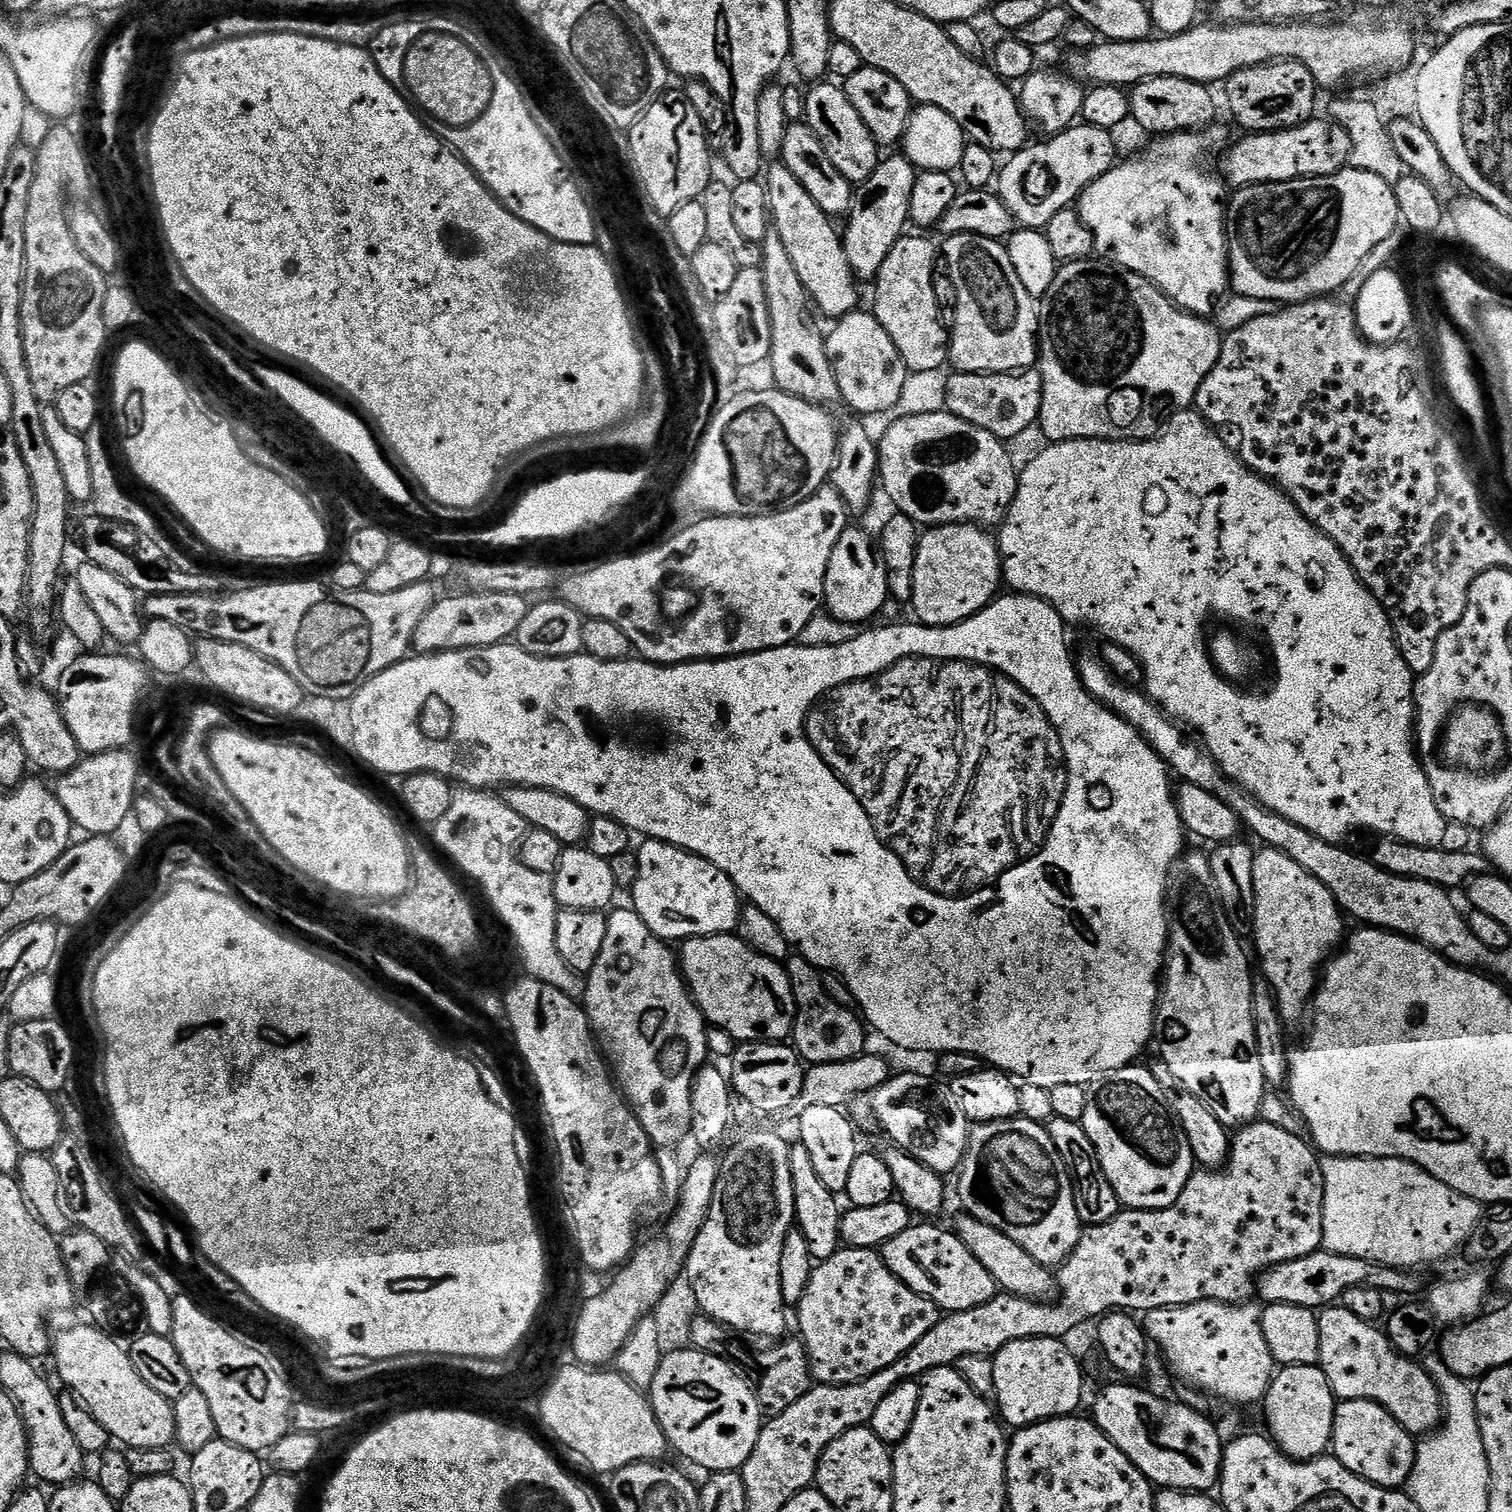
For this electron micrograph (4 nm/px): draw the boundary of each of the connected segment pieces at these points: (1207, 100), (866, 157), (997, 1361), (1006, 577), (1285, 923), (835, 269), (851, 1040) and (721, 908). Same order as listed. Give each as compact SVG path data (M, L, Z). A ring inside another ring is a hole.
M1159 76L1150 78L1135 85L1128 97L1128 106L1131 119L1136 119L1136 124L1144 132L1156 132L1157 137L1169 135L1174 132L1199 132L1211 125L1216 116L1216 100L1212 97L1213 89L1207 84L1199 84L1186 78L1174 78L1173 76Z
M816 82L807 89L804 98L804 120L808 129L818 138L818 142L822 142L826 158L830 158L834 170L838 170L842 178L846 178L853 186L859 186L866 182L866 178L870 178L870 174L874 174L882 159L881 149L870 130L866 130L866 122L858 118L854 102L850 102L839 83Z
M1030 1338L1010 1342L991 1357L994 1397L998 1415L1009 1429L1029 1428L1043 1420L1056 1420L1077 1411L1084 1396L1084 1372L1063 1339Z
M1185 410L1183 412L1175 412L1171 420L1160 429L1160 435L1151 440L1062 440L1049 443L1047 448L1042 450L1042 454L1038 454L1030 462L1030 466L1019 473L1016 482L1016 497L998 528L998 531L1000 531L1000 536L998 532L998 547L1000 549L1000 566L1003 583L1007 587L1009 584L1012 587L1009 589L1013 593L1021 596L1037 596L1039 600L1044 600L1062 617L1065 625L1085 624L1088 628L1097 628L1105 636L1103 639L1107 643L1122 646L1122 650L1134 654L1134 658L1139 662L1144 671L1142 688L1148 699L1153 700L1173 722L1183 726L1185 729L1191 730L1193 728L1194 731L1200 732L1201 737L1199 736L1199 739L1202 741L1207 755L1211 756L1212 761L1224 773L1225 779L1231 781L1239 791L1256 800L1262 807L1269 808L1274 814L1280 814L1282 818L1288 818L1290 822L1294 822L1294 826L1302 826L1302 830L1310 830L1310 834L1314 834L1319 840L1325 840L1331 844L1344 842L1344 839L1351 832L1364 831L1376 832L1372 834L1379 834L1381 837L1393 840L1401 840L1407 844L1422 846L1423 848L1441 847L1445 843L1444 835L1447 834L1448 828L1450 829L1450 824L1449 821L1445 820L1444 815L1438 810L1438 806L1434 802L1434 794L1430 790L1430 782L1424 772L1421 757L1414 751L1414 673L1408 669L1406 662L1400 656L1400 648L1396 644L1396 638L1392 630L1392 624L1388 621L1387 612L1384 611L1384 607L1381 606L1380 601L1374 598L1372 591L1366 585L1360 583L1360 580L1356 577L1356 571L1352 569L1350 562L1344 557L1338 545L1326 534L1322 534L1322 530L1318 530L1312 525L1298 508L1294 506L1294 502L1285 492L1280 491L1271 481L1265 480L1262 476L1257 476L1251 468L1247 468L1241 462L1239 455L1233 449L1231 452L1224 445L1224 440L1219 435L1223 436L1199 412ZM1211 616L1217 616L1220 622L1225 622L1230 616L1236 616L1243 623L1263 626L1264 632L1270 633L1272 648L1278 650L1278 658L1280 660L1278 694L1254 698L1244 693L1242 687L1237 686L1229 679L1225 679L1216 671L1213 667L1212 657L1209 655L1209 647L1206 645L1206 636L1204 638L1204 627L1207 626L1208 619Z
M1261 847L1255 853L1253 892L1250 928L1252 932L1256 931L1256 956L1264 971L1261 973L1272 987L1280 1016L1285 1022L1292 1022L1309 1011L1310 1001L1318 987L1318 973L1345 939L1345 917L1334 894L1330 894L1314 874L1306 874L1298 862L1273 848Z
M782 162L769 163L766 168L766 176L767 172L766 187L768 189L770 224L778 234L778 238L782 238L782 246L786 246L786 254L790 254L790 262L794 262L794 270L798 272L798 278L802 278L802 286L808 291L809 301L815 307L816 304L820 307L822 315L832 316L831 318L839 318L857 311L859 304L856 303L860 300L860 292L856 289L858 281L846 262L842 236L838 228L832 225L835 224L833 217L827 216L818 206L818 202L814 202L814 198L810 198L810 194L806 194L802 182L798 182L798 178L794 178L794 174L790 174L790 170L786 170L786 166Z
M789 955L786 961L786 971L792 987L792 997L796 1003L796 1015L792 1018L790 1040L801 1061L809 1065L829 1064L853 1060L854 1057L861 1055L865 1051L865 1021L855 1011L852 1013L851 1007L834 1002L828 997L821 973L803 956Z
M645 839L641 848L635 849L638 858L638 878L630 889L631 907L646 922L646 926L654 935L665 942L683 942L693 940L695 936L727 936L735 933L736 924L740 921L742 897L736 890L736 883L725 872L718 870L708 860L675 848L661 840Z

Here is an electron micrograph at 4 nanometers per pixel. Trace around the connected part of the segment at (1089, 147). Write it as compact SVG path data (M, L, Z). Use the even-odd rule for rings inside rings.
M1083 122L1068 128L1057 136L1045 139L1036 149L1025 146L1013 152L1003 161L998 172L998 195L1008 207L1013 221L1021 229L1042 230L1058 214L1058 210L1071 208L1086 186L1090 186L1102 174L1117 163L1113 133L1107 128L1096 128Z

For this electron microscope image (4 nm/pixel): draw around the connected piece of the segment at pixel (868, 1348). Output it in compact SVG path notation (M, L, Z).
M841 1246L836 1249L836 1252L830 1258L819 1261L813 1267L810 1280L806 1282L806 1294L802 1294L800 1303L795 1305L794 1308L794 1324L795 1327L796 1324L800 1327L798 1336L799 1339L804 1341L804 1349L808 1355L812 1378L816 1384L861 1384L866 1378L870 1378L870 1374L878 1374L878 1370L886 1370L894 1362L898 1362L898 1358L902 1358L902 1354L906 1354L906 1350L910 1350L910 1346L914 1346L914 1342L926 1338L927 1332L934 1330L934 1326L940 1320L941 1315L941 1309L937 1308L933 1300L927 1300L922 1294L910 1290L910 1286L906 1286L890 1271L886 1266L883 1255L877 1249Z

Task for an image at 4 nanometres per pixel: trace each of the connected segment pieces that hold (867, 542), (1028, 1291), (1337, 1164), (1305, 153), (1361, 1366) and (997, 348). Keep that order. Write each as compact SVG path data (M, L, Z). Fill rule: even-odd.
M849 526L838 538L830 554L824 583L823 607L827 615L844 624L863 625L863 620L879 613L889 599L886 570L878 555L877 545L860 528Z
M960 1214L954 1231L970 1250L970 1254L974 1254L974 1258L978 1258L978 1262L982 1262L986 1270L990 1270L990 1278L994 1278L997 1289L1009 1292L1012 1296L1021 1296L1037 1302L1047 1301L1051 1297L1048 1296L1052 1292L1052 1276L1048 1273L1051 1271L1034 1258L1030 1258L1030 1254L1026 1254L1026 1250L1022 1250L1022 1246L1018 1246L1014 1238L967 1214Z
M1324 1156L1320 1161L1324 1179L1322 1210L1323 1247L1339 1256L1353 1256L1375 1264L1395 1268L1419 1269L1419 1264L1444 1260L1451 1252L1467 1245L1473 1230L1482 1219L1478 1200L1458 1194L1450 1186L1438 1182L1426 1170L1409 1160L1369 1160L1366 1156Z
M1313 118L1296 128L1287 128L1281 132L1258 132L1241 137L1232 149L1229 147L1223 153L1224 161L1218 169L1225 185L1233 189L1245 188L1251 184L1335 176L1350 164L1350 136L1342 125L1327 118Z
M1329 1306L1319 1313L1320 1318L1320 1363L1318 1365L1330 1382L1337 1401L1369 1400L1381 1404L1397 1422L1414 1438L1423 1438L1436 1431L1444 1418L1444 1403L1438 1386L1432 1381L1423 1363L1403 1356L1388 1341L1383 1331L1376 1329L1375 1323L1363 1320L1350 1314L1342 1306Z
M954 234L947 237L942 244L942 260L948 263L948 280L952 283L952 288L956 291L956 317L950 324L950 364L956 372L1018 372L1028 370L1037 363L1038 360L1038 308L1034 303L1034 297L1026 294L1026 286L1018 282L1018 274L1014 274L1014 266L1010 262L1010 254L1007 247L999 240L991 240L978 234Z

